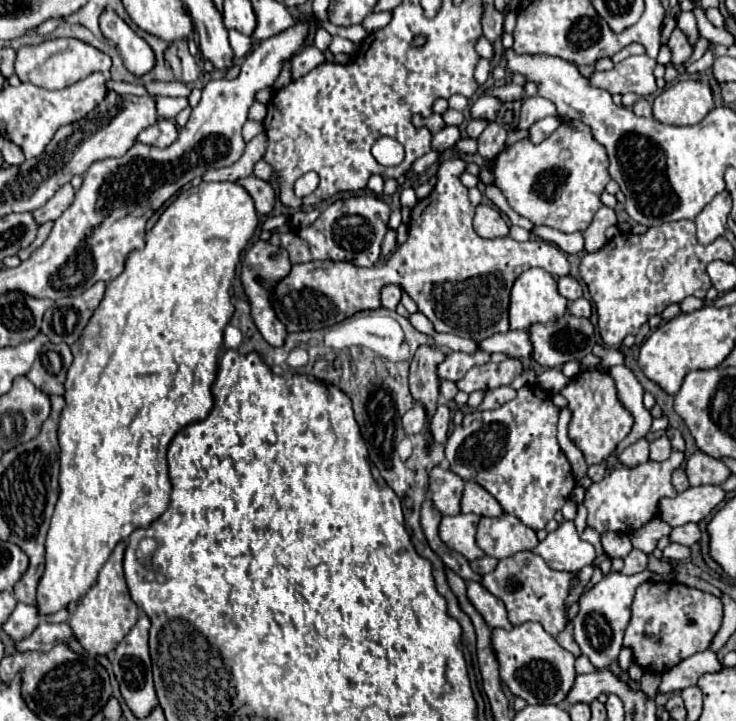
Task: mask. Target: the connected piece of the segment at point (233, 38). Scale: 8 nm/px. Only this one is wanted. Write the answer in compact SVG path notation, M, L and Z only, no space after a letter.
M229 32L229 42L231 42L231 48L235 52L235 56L245 56L249 50L251 50L251 38L249 36L243 36L241 32Z

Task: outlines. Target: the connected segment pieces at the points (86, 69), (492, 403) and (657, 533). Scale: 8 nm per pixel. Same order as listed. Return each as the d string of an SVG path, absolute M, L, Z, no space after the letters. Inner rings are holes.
M55 38L41 42L37 46L21 46L17 50L17 60L15 60L15 74L19 76L21 82L31 82L35 86L49 90L65 88L81 78L87 78L93 72L103 72L107 76L109 68L111 68L111 58L107 54L77 38Z
M501 386L501 388L495 388L495 390L487 390L485 398L483 398L483 402L477 410L493 410L493 408L499 408L513 398L515 398L515 390L511 386Z
M653 518L645 526L641 526L639 530L635 530L629 538L631 538L631 542L633 542L635 548L651 554L655 550L655 546L657 546L657 540L663 538L663 536L669 536L669 532L671 532L669 524L665 524L659 518Z

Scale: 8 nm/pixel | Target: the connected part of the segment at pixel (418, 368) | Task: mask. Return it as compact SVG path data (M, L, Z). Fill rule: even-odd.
M419 346L411 360L409 370L409 388L417 402L427 408L427 420L433 416L439 398L439 378L437 378L437 362L445 358L441 348L433 346Z

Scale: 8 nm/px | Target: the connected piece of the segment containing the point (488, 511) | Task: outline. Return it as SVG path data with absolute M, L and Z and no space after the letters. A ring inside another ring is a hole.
M465 482L465 492L461 498L461 512L479 514L479 516L501 516L503 508L499 502L477 482Z

